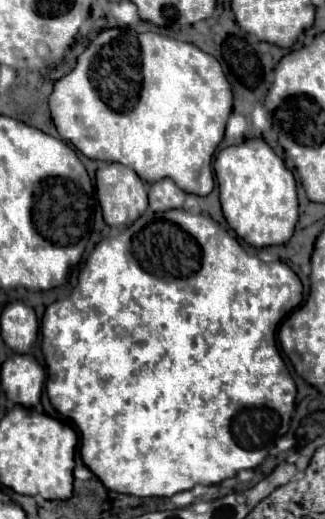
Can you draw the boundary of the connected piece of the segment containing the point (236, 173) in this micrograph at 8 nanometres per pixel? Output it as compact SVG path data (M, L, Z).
M263 138L221 150L215 158L215 176L221 194L223 214L229 226L251 246L285 244L297 224L297 184L285 162Z

